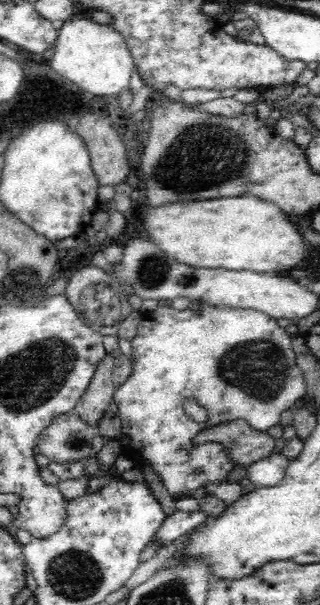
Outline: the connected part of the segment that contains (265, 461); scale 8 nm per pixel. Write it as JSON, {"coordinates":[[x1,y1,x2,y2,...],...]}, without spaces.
{"coordinates":[[271,453,271,455,252,463,248,467,247,476,256,486,273,487,283,479,289,462,282,453]]}

